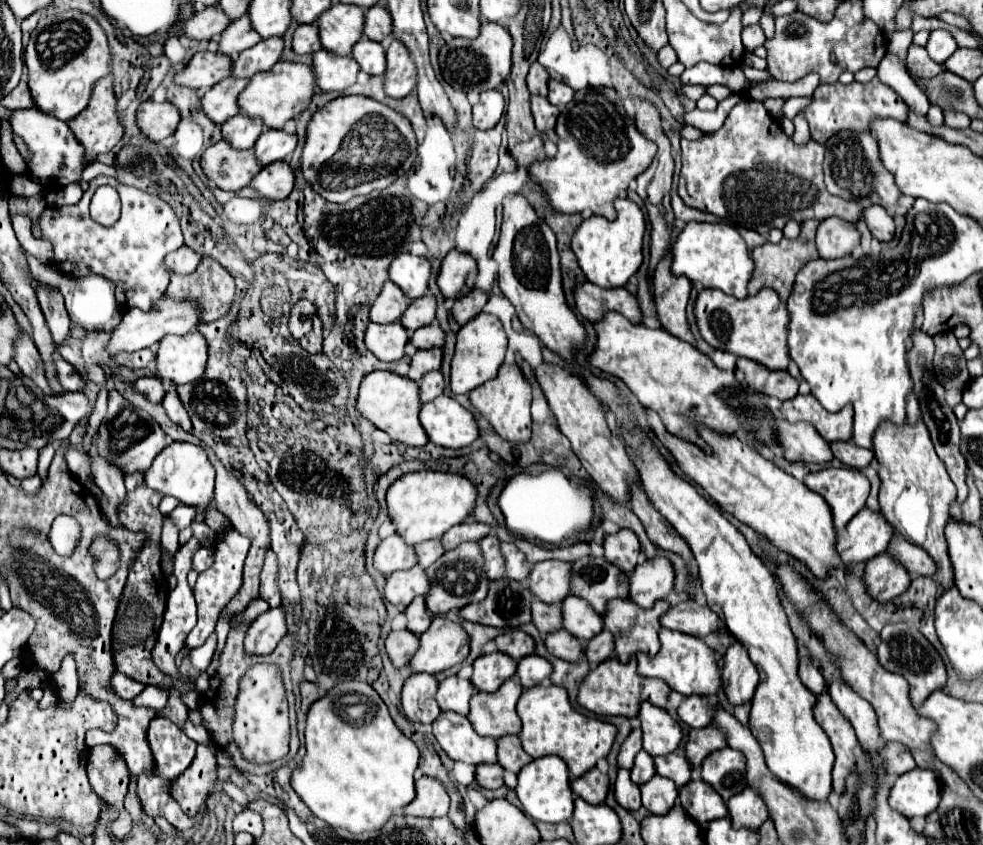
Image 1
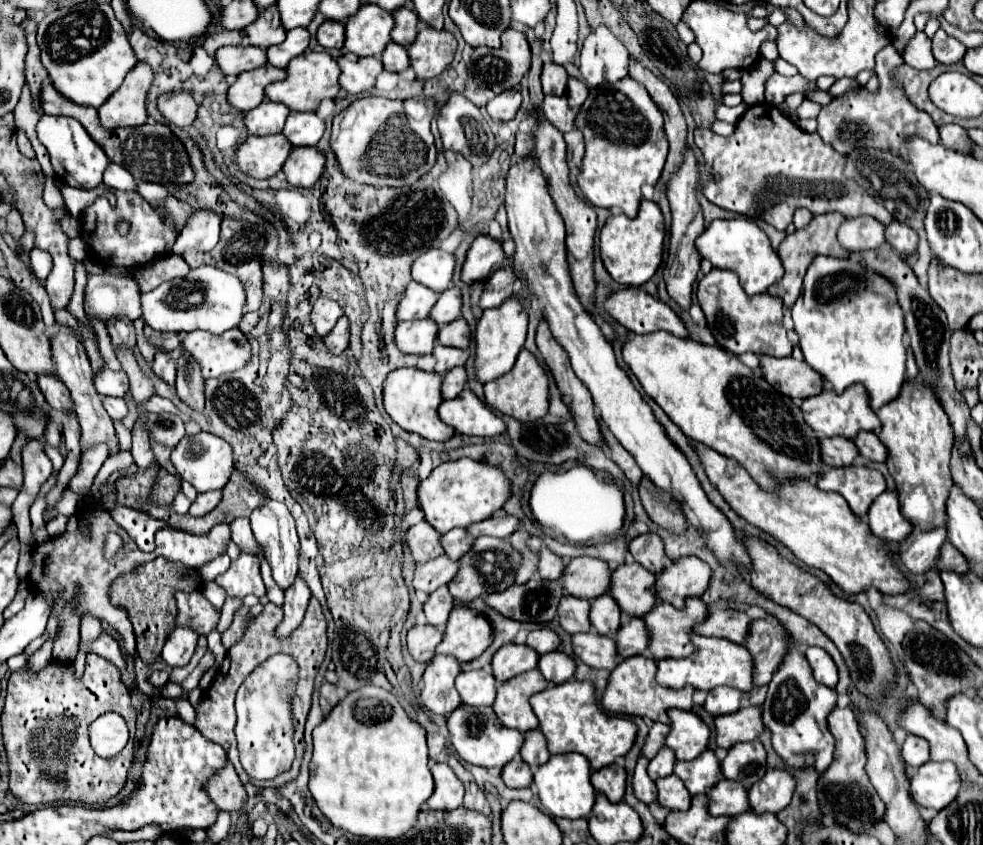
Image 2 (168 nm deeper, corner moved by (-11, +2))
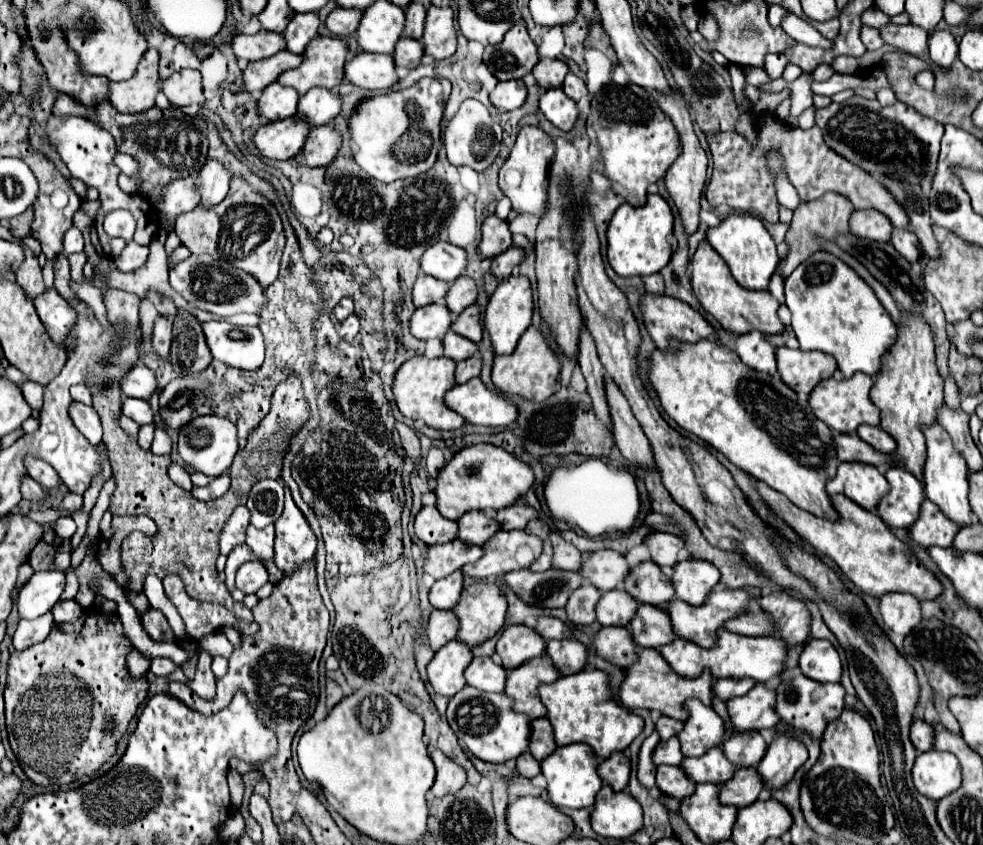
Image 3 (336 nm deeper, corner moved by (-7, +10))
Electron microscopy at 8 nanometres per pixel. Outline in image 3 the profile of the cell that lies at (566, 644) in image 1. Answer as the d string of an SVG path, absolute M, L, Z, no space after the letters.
M602 627L594 635L594 647L600 657L620 667L630 667L638 659L638 645L628 627Z

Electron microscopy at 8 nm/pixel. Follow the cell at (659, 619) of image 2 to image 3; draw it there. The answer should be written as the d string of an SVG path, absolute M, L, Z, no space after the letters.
M716 589L716 591L712 591L708 595L706 603L700 605L700 607L692 607L692 605L688 605L684 601L670 601L666 605L666 611L672 617L672 625L674 625L674 631L678 633L678 637L696 641L696 645L712 649L716 645L716 631L722 629L726 621L740 617L748 609L748 601L750 601L750 595L744 589L734 589L734 591Z

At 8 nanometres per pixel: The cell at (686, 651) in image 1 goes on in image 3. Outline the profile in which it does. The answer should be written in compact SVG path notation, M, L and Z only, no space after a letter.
M726 629L718 633L718 643L714 649L702 649L694 641L672 641L660 649L664 659L684 677L698 677L704 669L710 669L716 679L722 677L752 677L756 681L770 681L782 673L788 659L788 645L778 637L746 637L736 635Z

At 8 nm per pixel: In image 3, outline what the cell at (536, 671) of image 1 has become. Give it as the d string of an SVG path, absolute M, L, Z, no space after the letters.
M562 639L562 641L548 641L546 653L560 669L560 675L572 675L586 667L588 649L576 639Z

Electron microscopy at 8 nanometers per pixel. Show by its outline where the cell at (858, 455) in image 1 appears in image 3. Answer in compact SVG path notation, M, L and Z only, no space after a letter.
M860 425L858 427L858 435L870 443L876 451L880 453L892 453L896 451L896 441L880 427L872 427L872 425Z

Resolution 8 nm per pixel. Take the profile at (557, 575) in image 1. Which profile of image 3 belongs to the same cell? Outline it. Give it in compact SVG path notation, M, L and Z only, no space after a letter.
M600 549L584 559L582 577L590 579L602 593L616 589L630 573L630 565L626 557L614 549Z

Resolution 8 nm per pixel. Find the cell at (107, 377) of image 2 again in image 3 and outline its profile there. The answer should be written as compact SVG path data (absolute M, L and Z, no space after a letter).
M136 365L136 369L132 369L128 377L124 377L124 385L122 385L124 395L138 399L150 399L156 389L158 389L156 375L146 365Z

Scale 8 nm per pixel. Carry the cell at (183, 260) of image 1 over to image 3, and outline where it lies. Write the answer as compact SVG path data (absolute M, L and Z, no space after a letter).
M208 159L204 169L198 175L198 189L202 195L202 205L220 203L230 189L232 173L216 159Z

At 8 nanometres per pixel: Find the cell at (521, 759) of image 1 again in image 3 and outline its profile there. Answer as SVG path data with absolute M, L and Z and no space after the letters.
M534 719L532 721L532 737L530 737L530 753L542 761L546 759L550 753L556 751L556 741L554 741L554 733L552 733L552 725L550 721L544 719Z

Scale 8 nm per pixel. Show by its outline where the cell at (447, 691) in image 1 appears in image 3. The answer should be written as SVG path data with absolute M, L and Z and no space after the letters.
M476 657L466 669L468 685L480 691L502 693L506 687L506 677L508 677L508 671L492 657Z

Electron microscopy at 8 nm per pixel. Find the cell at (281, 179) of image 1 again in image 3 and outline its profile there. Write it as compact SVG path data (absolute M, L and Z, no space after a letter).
M320 125L312 127L312 133L308 135L306 147L304 147L304 157L300 157L302 165L308 167L322 167L330 165L330 161L336 157L336 153L342 147L342 135L334 127Z

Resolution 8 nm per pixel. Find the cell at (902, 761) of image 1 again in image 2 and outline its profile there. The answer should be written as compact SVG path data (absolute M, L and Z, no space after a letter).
M912 735L906 737L902 753L904 753L904 761L910 767L914 767L914 769L924 765L930 759L930 755L928 755L928 741L924 741L920 737L912 737Z

